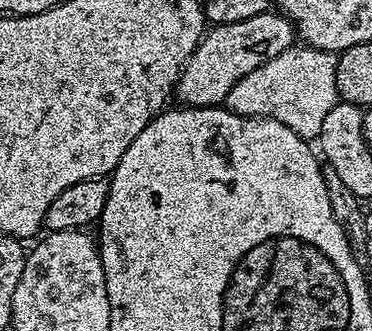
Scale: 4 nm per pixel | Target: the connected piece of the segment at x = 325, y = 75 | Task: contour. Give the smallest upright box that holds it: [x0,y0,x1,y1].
[225,45,340,141]

